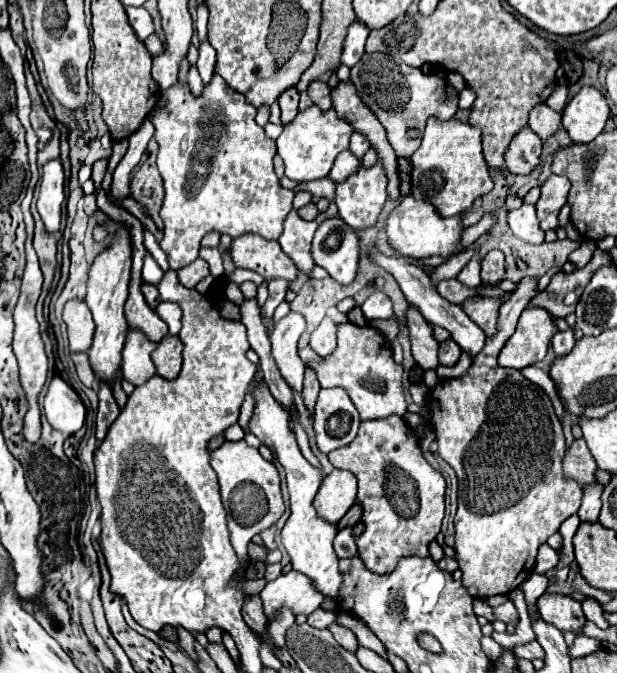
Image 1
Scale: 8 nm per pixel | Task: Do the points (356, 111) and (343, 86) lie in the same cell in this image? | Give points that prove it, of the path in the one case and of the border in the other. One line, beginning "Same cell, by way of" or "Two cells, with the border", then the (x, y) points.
Same cell, by way of (343, 102)

